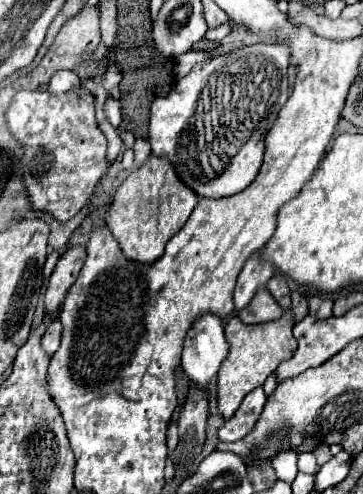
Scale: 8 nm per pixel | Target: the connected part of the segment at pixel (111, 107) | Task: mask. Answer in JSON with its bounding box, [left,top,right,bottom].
[103,98,121,128]

